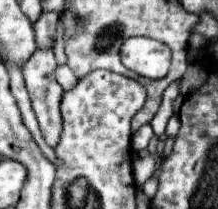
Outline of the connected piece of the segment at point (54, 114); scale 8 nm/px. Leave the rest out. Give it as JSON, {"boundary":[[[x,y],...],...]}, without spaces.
{"boundary":[[[35,49],[27,67],[23,67],[23,79],[31,97],[33,111],[39,121],[39,129],[49,147],[57,147],[61,135],[61,95],[63,89],[55,81],[55,57],[51,49]]]}

